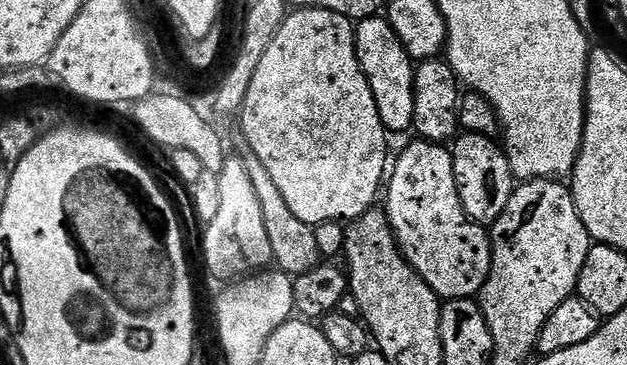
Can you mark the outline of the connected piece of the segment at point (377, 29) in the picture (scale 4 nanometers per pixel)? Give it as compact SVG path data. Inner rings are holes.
M374 17L360 20L355 27L353 44L357 50L361 71L367 77L367 85L371 85L371 93L379 109L381 124L389 133L405 130L408 132L413 125L415 63L397 40L397 34L391 29L388 18Z

